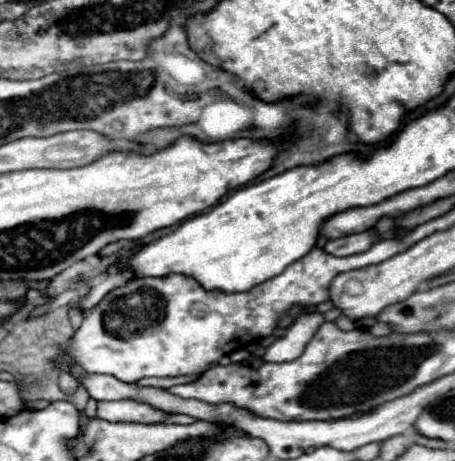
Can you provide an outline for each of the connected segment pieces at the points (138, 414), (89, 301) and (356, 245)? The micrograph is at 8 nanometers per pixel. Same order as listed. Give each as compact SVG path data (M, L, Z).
M112 400L112 402L98 402L98 418L106 422L138 422L138 424L160 424L170 414L158 410L146 402L138 400Z
M112 272L112 274L106 274L84 298L82 298L82 308L88 312L92 310L110 290L118 288L118 286L124 286L128 282L128 278L132 278L130 272Z
M366 230L362 234L352 234L352 236L338 238L338 240L328 240L324 250L332 256L352 256L362 250L368 250L378 240L380 240L380 236L374 230Z

